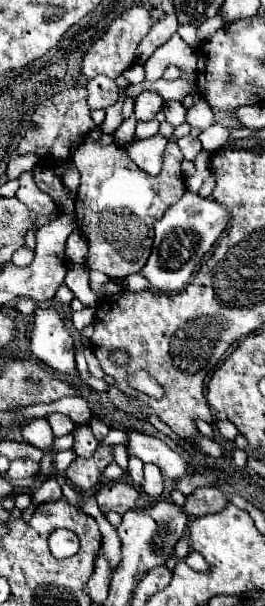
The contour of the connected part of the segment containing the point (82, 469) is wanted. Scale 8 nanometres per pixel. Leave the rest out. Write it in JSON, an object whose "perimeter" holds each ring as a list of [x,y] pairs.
{"perimeter":[[[98,445],[96,453],[90,459],[78,457],[68,469],[66,477],[78,491],[90,491],[96,487],[96,481],[100,481],[100,473],[114,461],[112,447],[110,445]]]}

